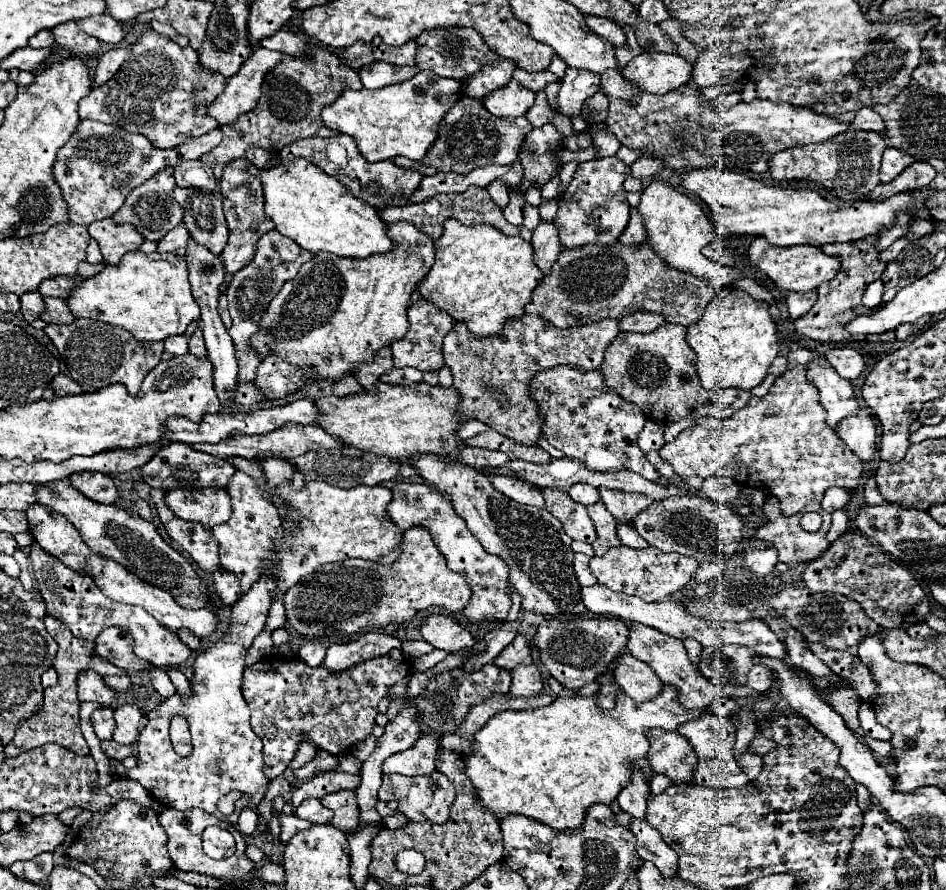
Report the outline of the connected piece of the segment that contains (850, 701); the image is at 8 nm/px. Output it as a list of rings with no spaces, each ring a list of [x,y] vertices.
[[[844,685],[840,689],[828,691],[828,703],[832,705],[834,711],[840,711],[846,727],[850,727],[850,731],[858,731],[860,729],[860,721],[858,721],[858,707],[860,707],[860,699],[856,689]]]

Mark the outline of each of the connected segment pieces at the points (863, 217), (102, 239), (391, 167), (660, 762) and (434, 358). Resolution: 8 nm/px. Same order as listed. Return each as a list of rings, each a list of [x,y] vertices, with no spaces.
[[[706,167],[692,169],[680,177],[680,185],[700,197],[710,207],[710,221],[720,240],[727,235],[752,235],[764,237],[770,245],[792,247],[792,245],[826,245],[826,243],[846,243],[858,241],[866,235],[874,235],[884,227],[892,227],[898,209],[912,213],[914,193],[900,193],[886,201],[850,201],[832,203],[820,197],[814,189],[784,189],[776,185],[766,185],[762,181],[750,179],[744,173],[734,173],[728,169]]]
[[[102,219],[88,225],[90,237],[98,241],[100,251],[104,255],[104,261],[110,265],[118,265],[120,257],[128,251],[136,251],[144,239],[138,235],[136,227],[130,227],[130,223],[114,223],[114,219]]]
[[[336,135],[336,137],[328,137],[328,139],[322,139],[322,137],[308,137],[308,139],[302,139],[302,141],[294,141],[290,145],[286,145],[282,151],[280,151],[282,159],[284,157],[306,157],[310,159],[314,165],[318,165],[324,173],[336,177],[338,181],[342,181],[350,191],[352,195],[356,195],[358,199],[366,201],[368,205],[372,207],[386,207],[392,203],[392,197],[394,195],[412,195],[420,181],[422,181],[422,175],[418,171],[412,171],[412,169],[402,169],[398,165],[394,165],[392,161],[380,161],[380,163],[368,163],[360,153],[358,153],[358,147],[356,147],[356,141],[348,135]]]
[[[654,729],[646,731],[646,737],[650,741],[648,761],[652,773],[666,775],[674,785],[692,783],[694,767],[698,763],[692,743],[678,731]]]
[[[420,299],[408,307],[408,333],[390,345],[394,367],[416,367],[420,371],[440,371],[444,367],[442,359],[442,339],[452,331],[454,321],[444,311],[432,307],[432,303]]]

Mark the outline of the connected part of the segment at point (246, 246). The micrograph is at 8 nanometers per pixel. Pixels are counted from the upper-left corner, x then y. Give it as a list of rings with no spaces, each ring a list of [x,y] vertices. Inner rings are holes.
[[[234,159],[234,163],[228,163],[222,171],[222,177],[218,181],[220,193],[222,193],[222,205],[224,205],[224,215],[228,221],[230,237],[228,243],[222,251],[222,261],[226,269],[226,277],[222,283],[222,291],[226,293],[226,287],[236,271],[240,271],[244,265],[248,265],[256,253],[256,243],[258,239],[274,229],[274,223],[270,217],[264,213],[264,197],[262,197],[262,183],[260,183],[260,169],[248,163],[246,159]]]

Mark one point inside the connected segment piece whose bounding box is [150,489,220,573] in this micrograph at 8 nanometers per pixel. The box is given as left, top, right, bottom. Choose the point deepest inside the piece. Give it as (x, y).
(197, 541)

